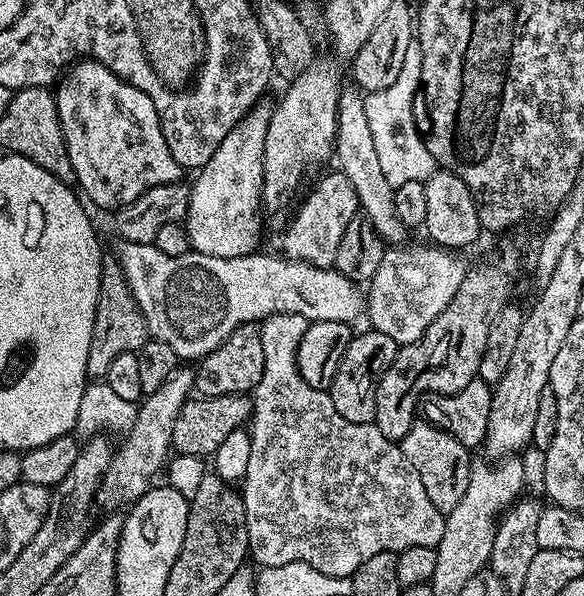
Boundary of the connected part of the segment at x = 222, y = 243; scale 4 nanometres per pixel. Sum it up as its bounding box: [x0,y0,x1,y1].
[184,103,272,257]

